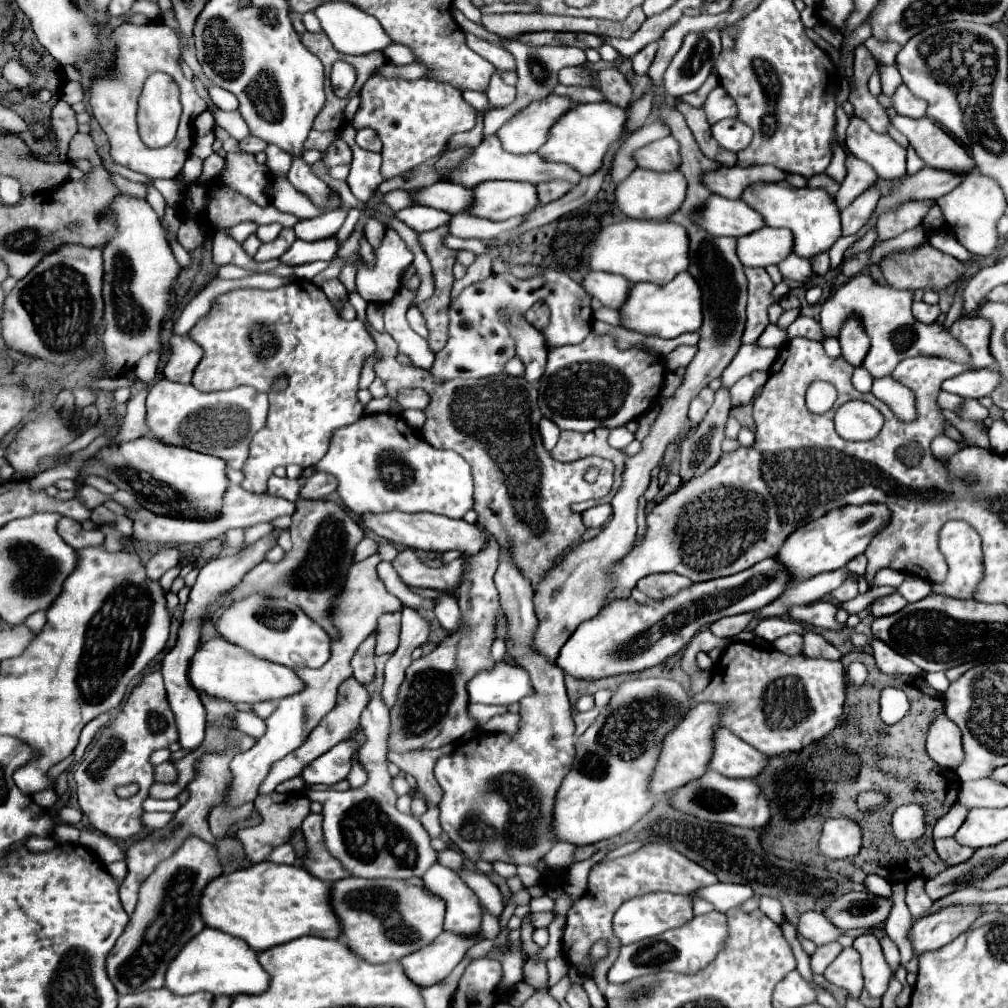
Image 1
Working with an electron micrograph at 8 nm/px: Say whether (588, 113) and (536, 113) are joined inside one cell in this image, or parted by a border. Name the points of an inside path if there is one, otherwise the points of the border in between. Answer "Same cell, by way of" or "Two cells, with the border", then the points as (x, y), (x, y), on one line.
Two cells, with the border (538, 152), (546, 144), (550, 129), (552, 129), (552, 127), (564, 115), (566, 115), (568, 111), (575, 109), (576, 107), (578, 107), (579, 104)

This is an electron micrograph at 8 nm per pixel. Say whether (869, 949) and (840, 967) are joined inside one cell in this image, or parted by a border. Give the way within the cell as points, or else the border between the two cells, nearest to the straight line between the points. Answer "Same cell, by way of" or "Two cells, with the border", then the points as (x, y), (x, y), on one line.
Two cells, with the border (852, 946), (861, 957), (861, 968), (864, 978), (865, 990)

